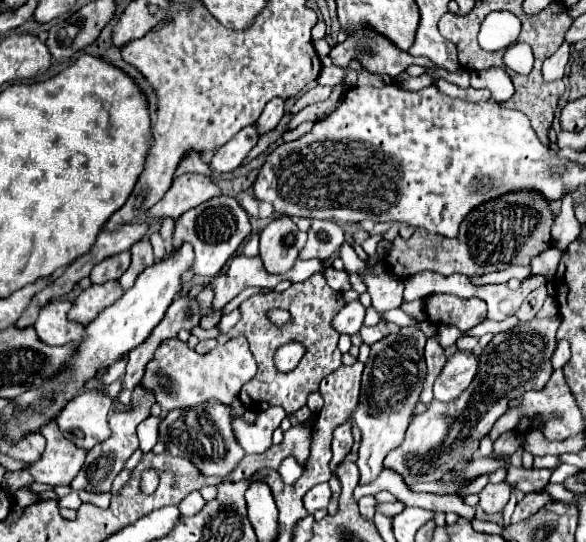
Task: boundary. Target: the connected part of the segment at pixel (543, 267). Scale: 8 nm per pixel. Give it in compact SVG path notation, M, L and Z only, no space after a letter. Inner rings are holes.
M556 246L544 250L540 256L536 256L536 258L532 260L532 264L530 264L530 266L532 266L532 274L530 274L528 278L542 274L542 276L548 276L546 284L550 284L550 282L554 280L554 274L556 274L556 270L558 270L558 264L560 264L560 260L562 260L562 254L564 254L564 252L558 250Z

